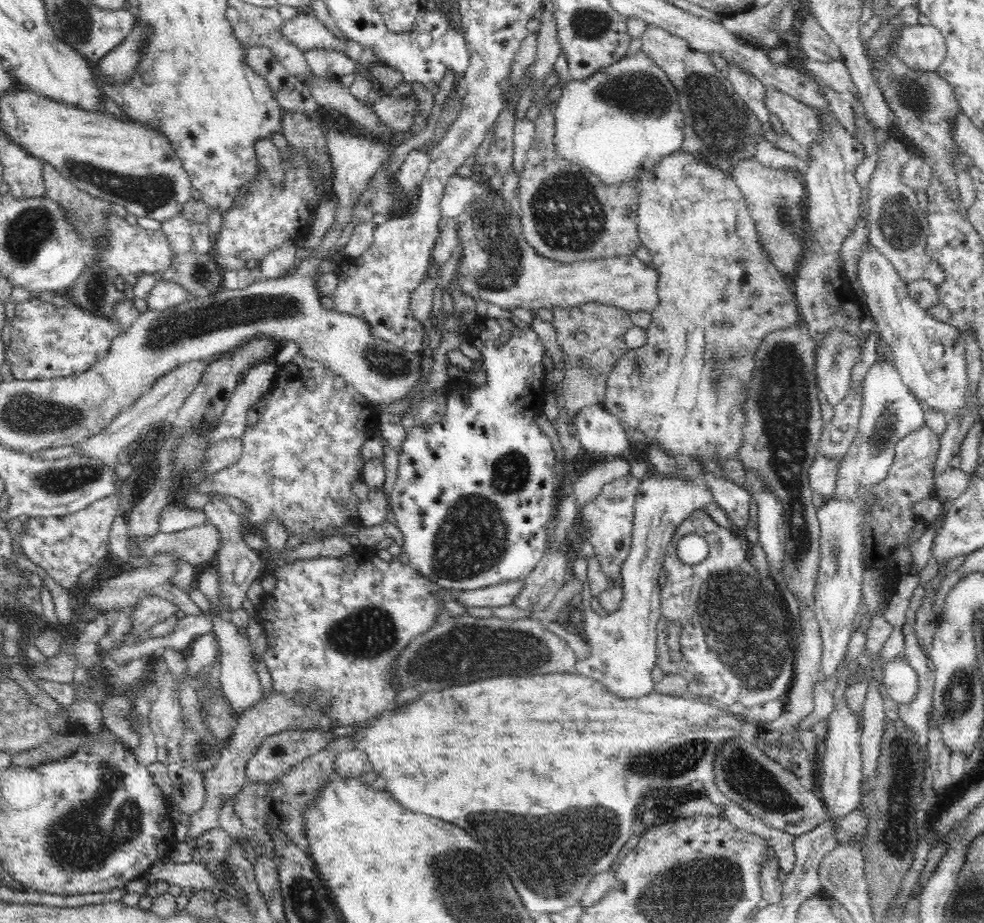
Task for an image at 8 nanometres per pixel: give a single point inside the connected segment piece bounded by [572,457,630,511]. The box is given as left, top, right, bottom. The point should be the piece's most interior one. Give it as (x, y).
(588, 485)

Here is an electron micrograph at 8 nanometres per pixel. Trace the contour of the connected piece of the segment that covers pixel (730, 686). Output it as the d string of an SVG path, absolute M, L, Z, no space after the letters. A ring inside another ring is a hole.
M704 509L695 510L681 522L668 545L663 560L663 569L668 578L659 593L661 616L657 625L657 657L659 667L665 674L679 674L688 679L687 695L692 698L701 698L721 706L738 703L750 708L787 696L791 686L799 629L780 587L772 579L763 579L763 571L748 563L749 549L750 542L743 534L733 527L719 526ZM688 534L699 534L708 541L708 556L698 564L684 564L676 552L678 541ZM673 621L682 624L681 662L671 661L666 644L667 627Z

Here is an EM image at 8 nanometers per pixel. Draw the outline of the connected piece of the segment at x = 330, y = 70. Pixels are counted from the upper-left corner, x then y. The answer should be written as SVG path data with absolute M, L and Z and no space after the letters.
M309 48L303 53L313 74L322 78L339 80L346 74L354 73L354 68L356 68L355 61L337 50Z

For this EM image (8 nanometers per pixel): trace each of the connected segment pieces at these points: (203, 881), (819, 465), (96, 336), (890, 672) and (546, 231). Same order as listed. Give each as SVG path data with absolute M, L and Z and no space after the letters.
M197 858L189 864L176 864L169 859L162 860L141 877L145 878L149 885L166 882L169 885L208 891L211 891L218 882L224 882L224 879L212 875Z
M818 453L809 470L809 485L812 492L817 492L827 500L834 493L838 480L840 460L830 459L824 453Z
M38 298L19 302L15 306L11 342L6 346L4 358L10 363L13 379L68 378L90 370L98 359L109 353L113 338L123 332L114 325L113 319L96 316L74 304L58 307Z
M895 658L884 665L882 684L894 702L910 704L918 692L918 675L908 662Z
M550 88L542 114L536 118L536 135L520 176L515 205L521 215L525 240L546 258L564 263L632 256L643 246L638 233L638 178L618 184L601 182L590 170L557 154L555 115L550 104L562 95L562 88Z

